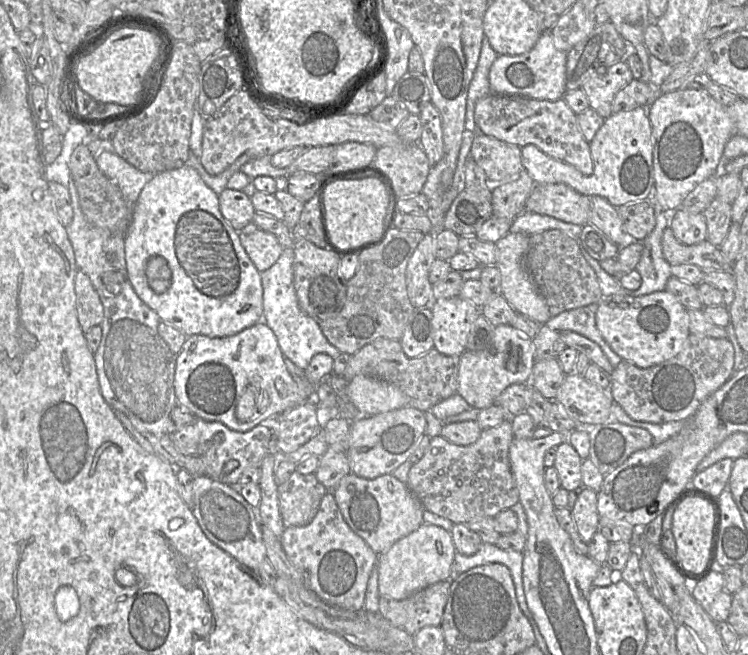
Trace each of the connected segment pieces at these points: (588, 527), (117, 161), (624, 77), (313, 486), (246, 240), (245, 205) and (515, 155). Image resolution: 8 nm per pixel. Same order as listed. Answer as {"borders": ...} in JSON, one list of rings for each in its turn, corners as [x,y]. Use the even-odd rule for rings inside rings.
{"borders":[[[[582,487],[576,492],[576,500],[571,508],[571,515],[576,523],[581,538],[590,542],[594,534],[599,530],[597,492],[590,487]]],[[[102,151],[94,155],[101,172],[119,186],[123,196],[133,205],[143,187],[155,175],[139,171],[113,151]]],[[[618,62],[605,69],[603,74],[598,74],[586,80],[581,88],[587,96],[589,107],[606,119],[612,114],[612,103],[616,93],[634,79],[629,66],[625,62]]],[[[292,473],[283,484],[277,486],[279,511],[285,527],[308,525],[328,492],[314,473]]],[[[261,229],[250,234],[240,233],[240,241],[260,272],[272,267],[284,251],[274,234]]],[[[226,188],[218,195],[219,209],[222,216],[237,231],[241,231],[253,220],[256,210],[251,197],[242,190]]],[[[484,134],[474,138],[469,157],[483,169],[491,185],[511,181],[524,170],[521,147]]]]}

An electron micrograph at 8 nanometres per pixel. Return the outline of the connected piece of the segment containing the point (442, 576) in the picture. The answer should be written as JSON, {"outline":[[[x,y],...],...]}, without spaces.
{"outline":[[[423,523],[378,556],[376,568],[380,597],[404,600],[428,586],[450,579],[456,553],[450,531]]]}

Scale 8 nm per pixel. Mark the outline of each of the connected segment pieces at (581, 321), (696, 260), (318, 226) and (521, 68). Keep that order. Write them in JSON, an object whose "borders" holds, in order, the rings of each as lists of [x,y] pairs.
{"borders":[[[[593,303],[586,309],[576,308],[570,311],[563,311],[552,316],[543,325],[558,332],[571,330],[592,340],[599,345],[614,369],[621,362],[622,358],[612,350],[596,326],[598,304]]],[[[666,228],[662,237],[662,252],[670,265],[693,264],[703,271],[731,271],[730,264],[718,247],[708,241],[685,245],[676,239],[672,229]]],[[[321,194],[305,202],[299,222],[292,229],[295,237],[306,239],[318,247],[329,249],[334,247],[327,239],[324,218],[322,214]]],[[[544,31],[533,48],[521,55],[498,55],[490,67],[490,92],[539,100],[559,100],[567,92],[567,51],[557,49],[550,32]]]]}

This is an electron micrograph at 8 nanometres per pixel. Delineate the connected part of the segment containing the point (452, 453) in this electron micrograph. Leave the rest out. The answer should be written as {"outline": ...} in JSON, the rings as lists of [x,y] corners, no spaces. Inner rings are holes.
{"outline":[[[510,418],[498,426],[482,430],[479,438],[466,446],[454,444],[440,434],[434,436],[423,457],[411,467],[406,484],[424,509],[447,518],[455,524],[473,518],[495,517],[502,510],[510,509],[520,502],[509,459],[509,448],[514,439]]]}

